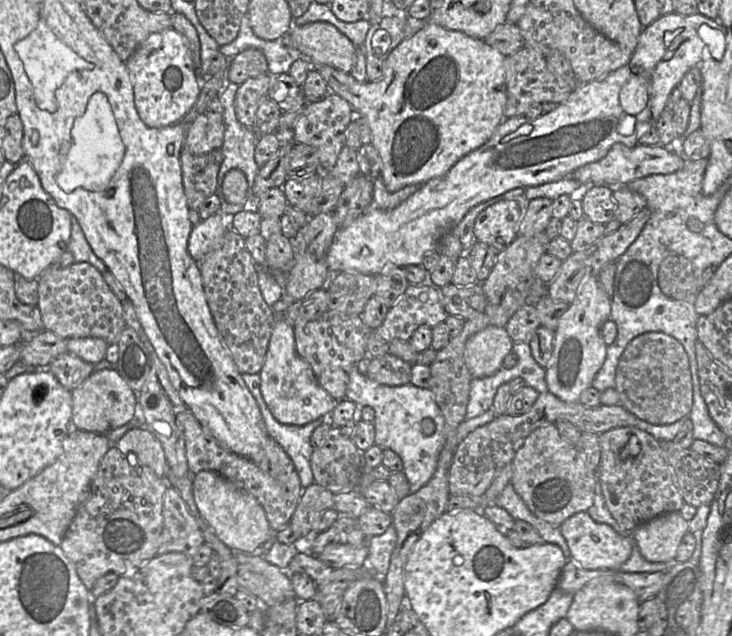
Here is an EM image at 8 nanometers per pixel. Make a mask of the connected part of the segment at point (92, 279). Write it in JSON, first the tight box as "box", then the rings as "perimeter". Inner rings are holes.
{"box":[38,262,126,344],"perimeter":[[[74,262],[66,268],[48,268],[38,278],[38,303],[44,330],[68,338],[96,337],[108,344],[117,340],[126,327],[122,302],[117,298],[103,278],[102,273],[88,262]]]}

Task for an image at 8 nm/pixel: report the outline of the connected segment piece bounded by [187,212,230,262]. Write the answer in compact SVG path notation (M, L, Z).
M217 212L192 227L188 239L188 253L197 262L220 246L230 228L230 217Z

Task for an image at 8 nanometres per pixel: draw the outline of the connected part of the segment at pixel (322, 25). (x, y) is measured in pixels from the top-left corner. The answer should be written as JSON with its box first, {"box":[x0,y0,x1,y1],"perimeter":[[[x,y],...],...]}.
{"box":[286,22,357,73],"perimeter":[[[312,22],[303,26],[293,25],[286,37],[286,44],[305,58],[311,65],[328,65],[345,73],[353,68],[357,47],[335,26],[326,22]]]}

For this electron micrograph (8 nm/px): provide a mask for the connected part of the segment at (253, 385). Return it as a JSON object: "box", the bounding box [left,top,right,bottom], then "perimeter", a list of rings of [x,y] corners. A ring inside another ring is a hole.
{"box":[241,373,328,489],"perimeter":[[[245,373],[241,376],[258,403],[268,435],[292,460],[303,489],[310,486],[314,483],[311,469],[314,448],[311,445],[311,435],[321,423],[328,421],[328,417],[321,417],[303,426],[282,424],[274,418],[262,397],[259,373]]]}

